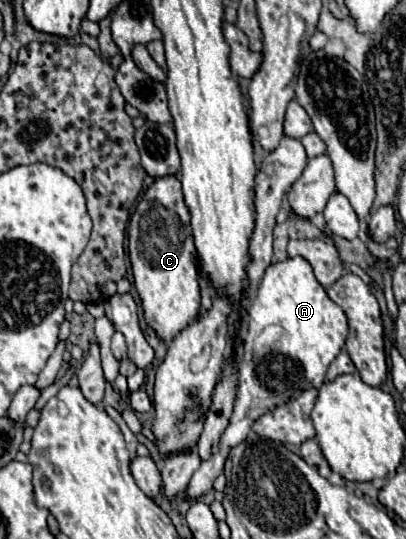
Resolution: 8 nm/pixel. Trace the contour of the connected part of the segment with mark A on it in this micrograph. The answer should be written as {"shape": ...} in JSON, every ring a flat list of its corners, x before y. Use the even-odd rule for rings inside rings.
{"shape":[[302,257,278,261,266,269,256,299,248,309,246,323,244,355,242,363,238,365,238,399,234,403,230,425,222,435,220,451,208,461,202,461,202,465,192,475,184,493,186,499,200,499,212,491,212,483,224,469,224,459,230,447,242,443,252,433,252,423,260,415,288,403,290,399,296,399,310,387,318,389,326,379,328,365,344,349,348,337,344,311,326,295,324,287,316,281,310,263],[268,325,280,325,284,335,274,347,254,347,256,337]]}

